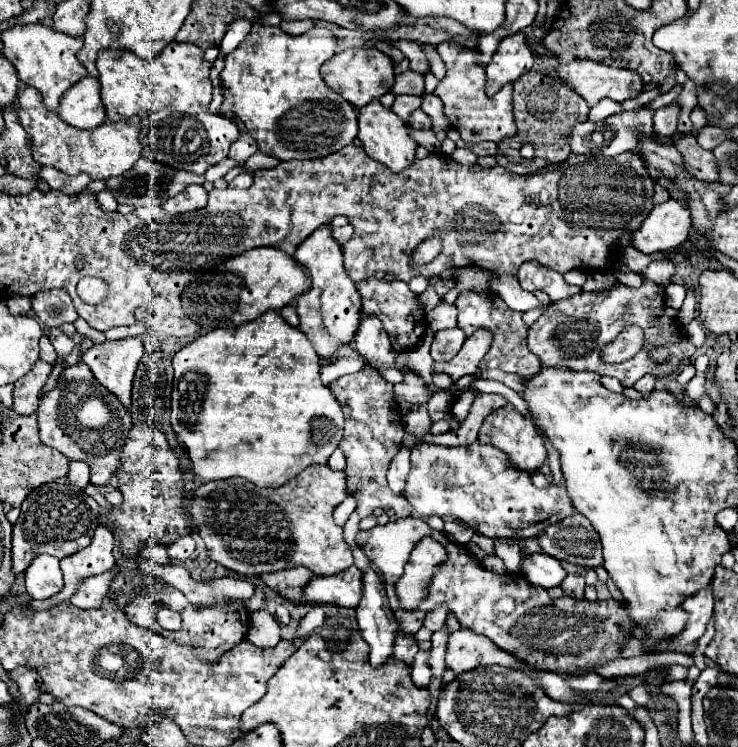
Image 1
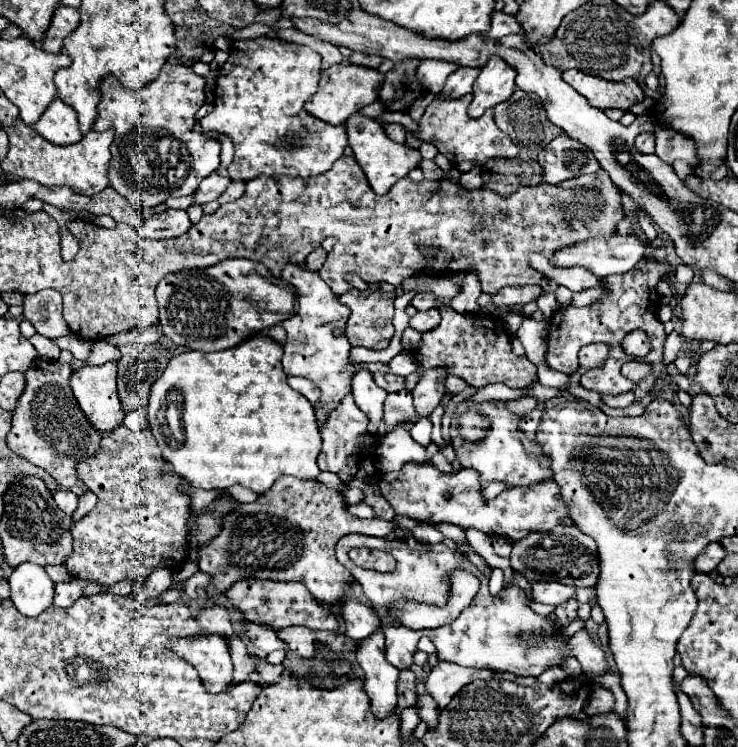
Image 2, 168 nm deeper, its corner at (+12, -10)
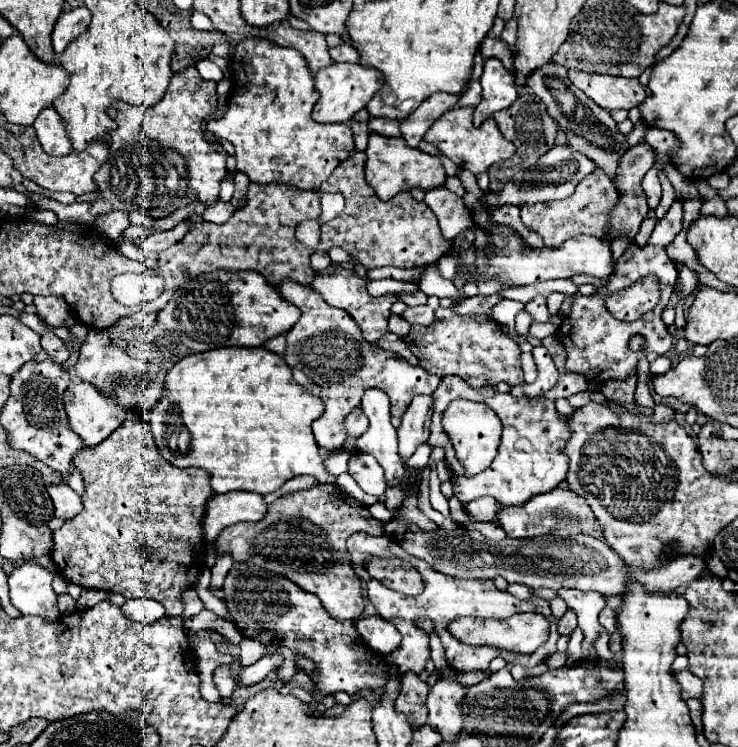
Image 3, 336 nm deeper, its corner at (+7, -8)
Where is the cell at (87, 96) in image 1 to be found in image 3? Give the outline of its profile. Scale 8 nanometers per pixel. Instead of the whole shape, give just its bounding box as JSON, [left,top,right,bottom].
[33,106,71,156]

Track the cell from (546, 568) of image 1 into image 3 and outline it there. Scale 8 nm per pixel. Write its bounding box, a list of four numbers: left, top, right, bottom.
[559,588,607,658]

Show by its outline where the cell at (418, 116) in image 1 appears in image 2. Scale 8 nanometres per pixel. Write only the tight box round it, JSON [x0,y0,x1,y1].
[384,124,406,142]

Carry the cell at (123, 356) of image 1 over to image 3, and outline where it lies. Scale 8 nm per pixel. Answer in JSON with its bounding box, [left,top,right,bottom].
[63,380,127,448]

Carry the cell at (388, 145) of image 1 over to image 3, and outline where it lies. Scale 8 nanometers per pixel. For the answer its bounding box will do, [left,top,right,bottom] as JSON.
[365,134,447,202]

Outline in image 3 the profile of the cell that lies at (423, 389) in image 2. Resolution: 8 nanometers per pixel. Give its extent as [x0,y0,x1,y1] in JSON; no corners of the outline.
[399,396,433,458]

